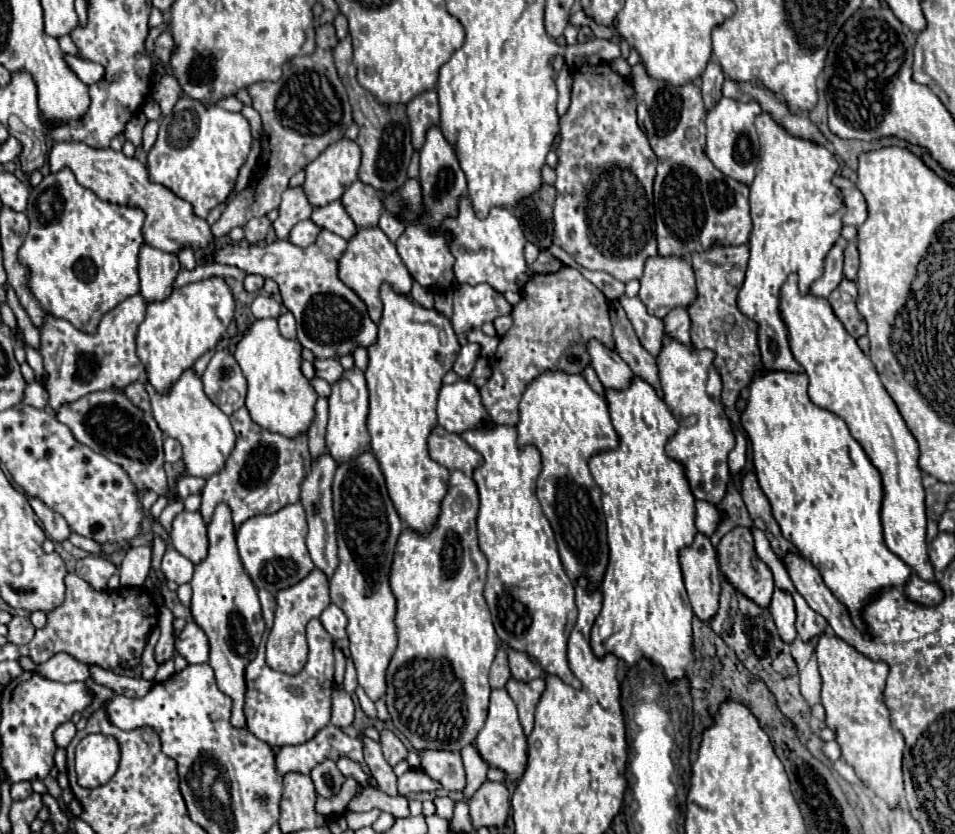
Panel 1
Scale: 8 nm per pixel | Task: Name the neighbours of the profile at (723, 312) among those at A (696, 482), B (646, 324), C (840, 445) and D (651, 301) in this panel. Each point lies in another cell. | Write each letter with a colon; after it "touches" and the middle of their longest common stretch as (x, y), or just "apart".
A: touches (715, 368)
B: apart
C: touches (751, 381)
D: touches (695, 283)

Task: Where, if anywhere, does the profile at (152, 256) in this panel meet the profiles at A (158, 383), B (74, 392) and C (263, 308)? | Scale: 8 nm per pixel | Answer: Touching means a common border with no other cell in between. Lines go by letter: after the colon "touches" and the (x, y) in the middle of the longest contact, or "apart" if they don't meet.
A: touches (164, 298)
B: touches (143, 299)
C: apart

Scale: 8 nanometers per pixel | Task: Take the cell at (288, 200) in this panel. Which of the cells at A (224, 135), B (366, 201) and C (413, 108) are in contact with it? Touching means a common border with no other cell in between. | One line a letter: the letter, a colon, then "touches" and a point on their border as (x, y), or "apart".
A: apart
B: apart
C: apart

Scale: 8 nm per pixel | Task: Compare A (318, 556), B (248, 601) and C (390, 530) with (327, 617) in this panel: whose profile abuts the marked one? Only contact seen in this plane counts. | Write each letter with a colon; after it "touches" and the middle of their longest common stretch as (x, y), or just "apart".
A: apart
B: apart
C: touches (344, 615)

